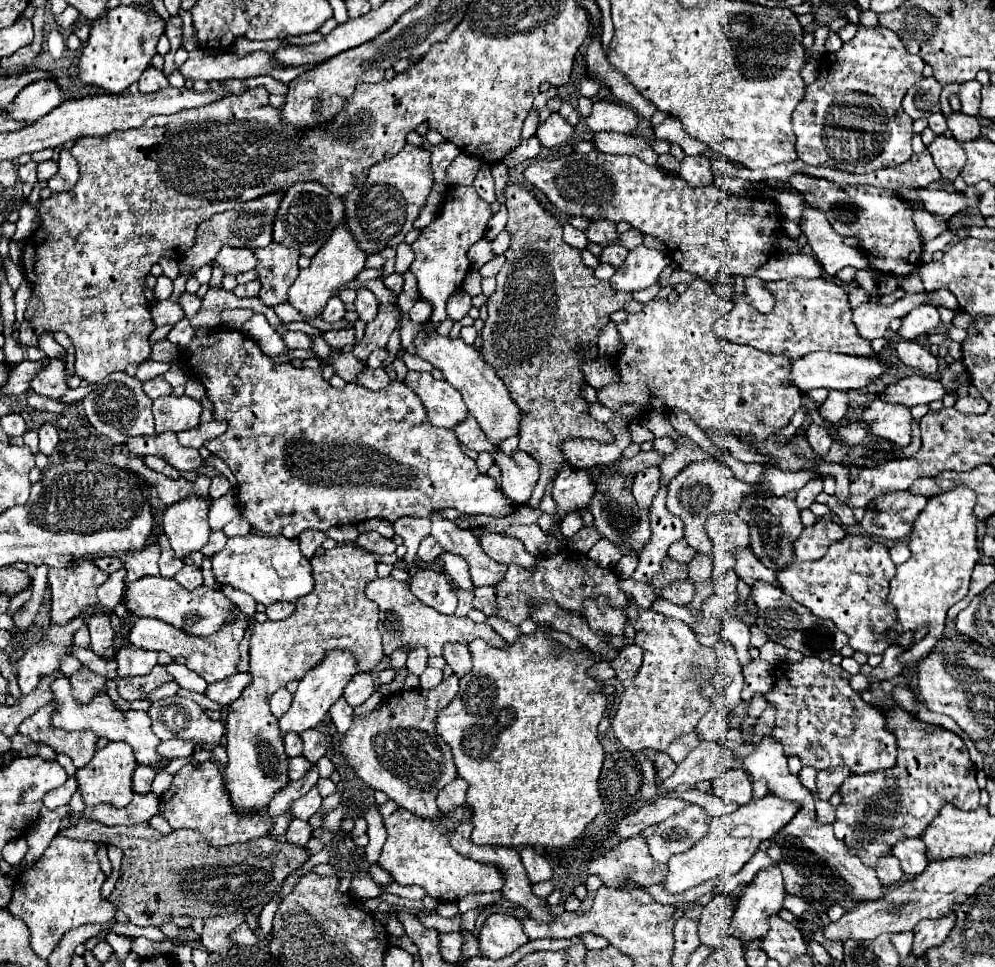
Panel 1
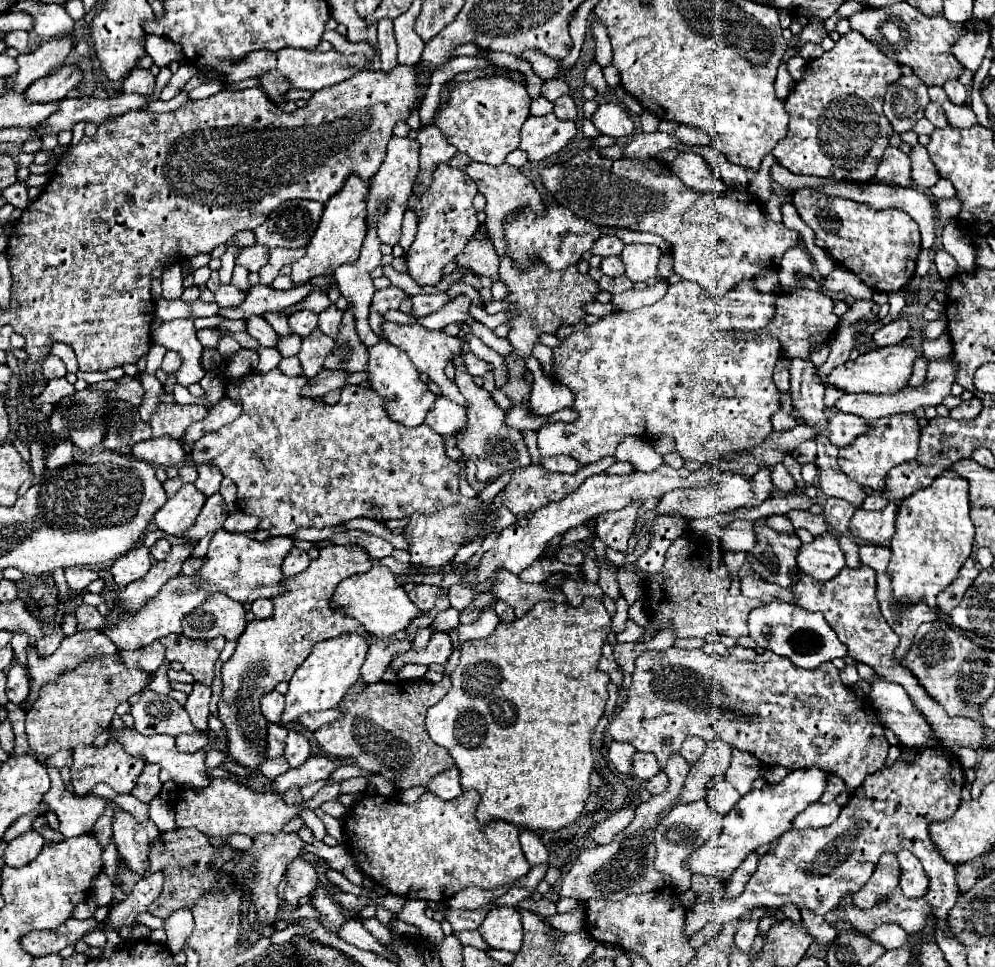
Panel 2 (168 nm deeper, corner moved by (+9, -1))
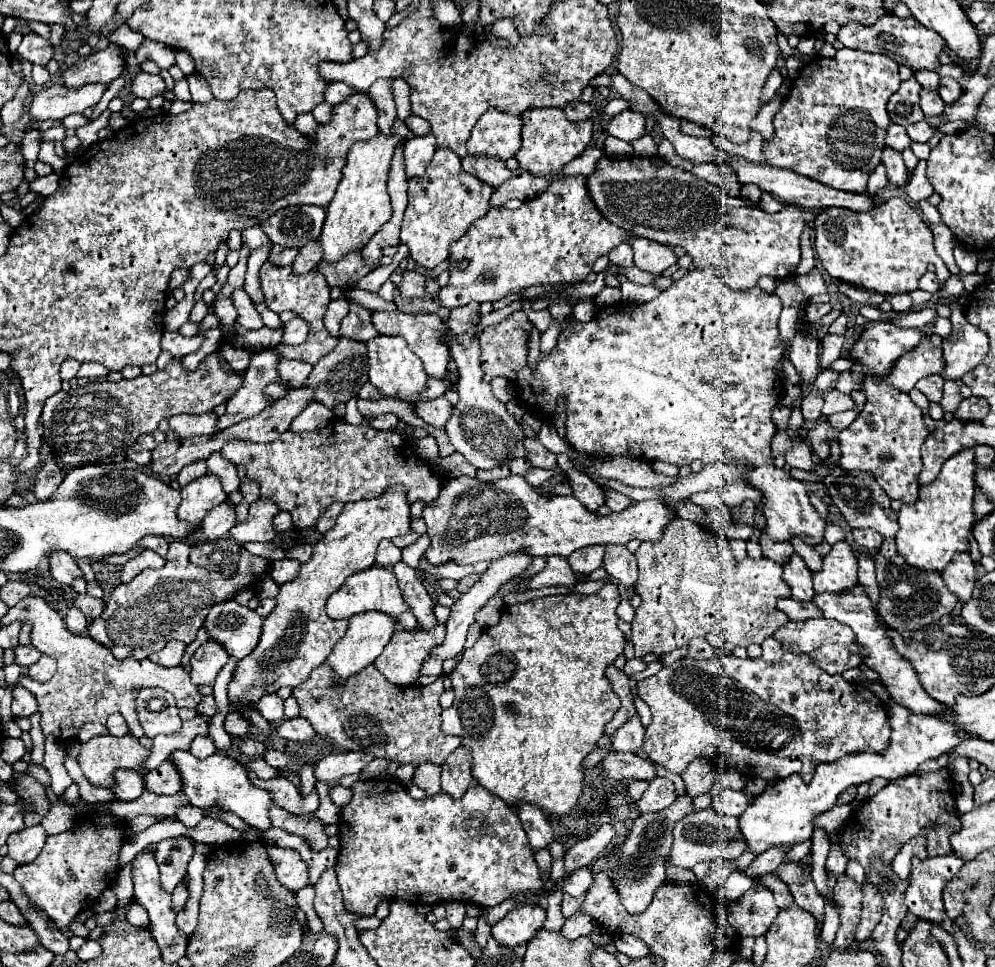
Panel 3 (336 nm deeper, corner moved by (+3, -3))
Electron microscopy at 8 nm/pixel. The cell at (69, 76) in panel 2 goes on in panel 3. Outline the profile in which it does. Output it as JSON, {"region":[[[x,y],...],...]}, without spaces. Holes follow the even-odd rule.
{"region":[[[107,46],[105,50],[93,52],[89,58],[83,58],[69,68],[63,70],[63,86],[65,88],[81,88],[85,84],[109,84],[115,80],[125,62],[119,52],[119,46]]]}

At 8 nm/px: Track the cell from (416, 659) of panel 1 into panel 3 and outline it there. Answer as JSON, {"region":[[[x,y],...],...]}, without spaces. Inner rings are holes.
{"region":[[[397,562],[393,566],[393,572],[397,576],[397,582],[399,582],[399,588],[403,592],[403,598],[405,602],[411,606],[411,612],[415,614],[417,622],[419,622],[419,628],[421,630],[431,630],[435,624],[437,624],[437,618],[433,614],[433,598],[429,596],[429,592],[425,590],[417,570],[409,568],[405,562]]]}

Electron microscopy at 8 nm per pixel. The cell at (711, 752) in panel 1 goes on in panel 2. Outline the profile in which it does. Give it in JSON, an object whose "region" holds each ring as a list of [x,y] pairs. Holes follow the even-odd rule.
{"region":[[[659,772],[659,774],[655,774],[651,780],[647,780],[647,792],[651,794],[651,796],[657,796],[657,794],[661,794],[663,790],[667,790],[667,786],[669,786],[669,778],[667,778],[667,774],[665,772]]]}

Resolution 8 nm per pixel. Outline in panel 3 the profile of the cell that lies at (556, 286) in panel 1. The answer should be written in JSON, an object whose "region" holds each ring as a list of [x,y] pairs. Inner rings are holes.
{"region":[[[465,156],[461,162],[465,172],[477,176],[479,180],[493,186],[495,190],[511,178],[511,170],[505,166],[503,160],[485,160],[479,156]]]}

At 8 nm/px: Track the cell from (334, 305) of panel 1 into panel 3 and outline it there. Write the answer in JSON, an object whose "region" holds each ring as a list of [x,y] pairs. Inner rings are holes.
{"region":[[[293,318],[291,322],[285,324],[285,332],[283,332],[283,342],[285,344],[303,344],[309,336],[309,324],[303,318]]]}

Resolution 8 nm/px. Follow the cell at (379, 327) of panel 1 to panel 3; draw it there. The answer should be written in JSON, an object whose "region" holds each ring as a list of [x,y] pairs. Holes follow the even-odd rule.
{"region":[[[405,270],[403,280],[401,280],[401,284],[397,288],[399,288],[399,294],[401,294],[403,300],[423,298],[423,296],[427,296],[427,278],[421,272]]]}

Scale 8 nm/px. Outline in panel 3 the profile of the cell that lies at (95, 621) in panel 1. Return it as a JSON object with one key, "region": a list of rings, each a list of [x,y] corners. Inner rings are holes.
{"region":[[[83,594],[83,596],[77,596],[75,608],[79,608],[85,614],[85,618],[91,622],[97,616],[101,616],[101,612],[105,610],[105,602],[103,600],[97,600],[97,598],[89,596],[89,594]]]}

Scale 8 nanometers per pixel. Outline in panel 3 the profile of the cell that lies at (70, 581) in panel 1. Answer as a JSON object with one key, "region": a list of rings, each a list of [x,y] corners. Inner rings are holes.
{"region":[[[41,654],[41,658],[27,668],[27,672],[31,678],[35,678],[39,682],[47,682],[55,672],[55,660],[47,654]]]}

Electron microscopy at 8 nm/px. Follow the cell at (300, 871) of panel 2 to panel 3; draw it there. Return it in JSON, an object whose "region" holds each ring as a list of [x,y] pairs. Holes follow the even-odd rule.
{"region":[[[269,846],[269,854],[275,866],[277,880],[291,892],[297,892],[305,886],[309,886],[309,868],[301,860],[299,852],[279,846]]]}

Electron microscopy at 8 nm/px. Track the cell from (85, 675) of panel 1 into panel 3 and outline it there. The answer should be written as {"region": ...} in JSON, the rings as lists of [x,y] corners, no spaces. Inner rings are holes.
{"region":[[[27,596],[19,604],[7,610],[7,614],[1,618],[1,626],[9,626],[11,622],[29,622],[31,624],[31,644],[53,656],[59,662],[59,670],[53,674],[53,678],[41,686],[35,686],[35,698],[41,712],[41,730],[45,736],[51,736],[61,742],[75,740],[79,730],[89,722],[103,724],[103,706],[107,714],[121,712],[129,724],[129,730],[136,738],[145,734],[141,726],[135,708],[137,688],[163,688],[171,692],[177,700],[177,708],[195,708],[201,702],[201,694],[197,692],[197,686],[191,682],[189,674],[181,668],[165,668],[151,660],[117,660],[109,648],[95,642],[93,638],[85,634],[73,634],[65,628],[65,622],[61,616],[45,604],[45,600],[37,596]]]}

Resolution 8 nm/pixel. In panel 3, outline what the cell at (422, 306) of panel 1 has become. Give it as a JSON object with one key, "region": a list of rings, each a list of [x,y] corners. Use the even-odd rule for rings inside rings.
{"region":[[[569,176],[553,180],[551,186],[537,198],[525,200],[517,210],[491,208],[483,218],[475,220],[471,228],[465,232],[457,244],[453,244],[451,260],[467,260],[469,266],[465,270],[451,270],[451,280],[445,288],[441,288],[439,302],[445,308],[465,306],[473,300],[477,302],[495,302],[509,292],[519,288],[535,286],[535,284],[551,284],[551,282],[581,282],[591,272],[593,262],[599,256],[607,256],[609,248],[625,242],[629,236],[625,230],[615,224],[605,222],[605,218],[593,208],[585,188],[585,176]]]}

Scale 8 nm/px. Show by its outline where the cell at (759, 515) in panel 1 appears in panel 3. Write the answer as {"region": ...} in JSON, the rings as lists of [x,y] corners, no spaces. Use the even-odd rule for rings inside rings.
{"region":[[[791,554],[791,558],[783,564],[783,580],[789,584],[795,600],[811,600],[815,596],[811,570],[799,554]]]}

